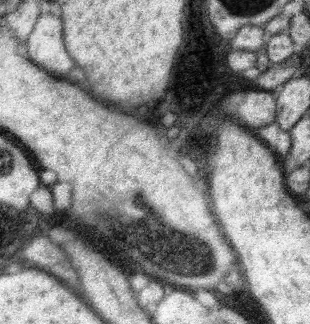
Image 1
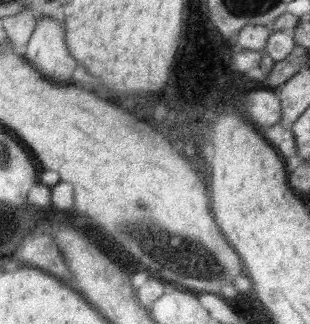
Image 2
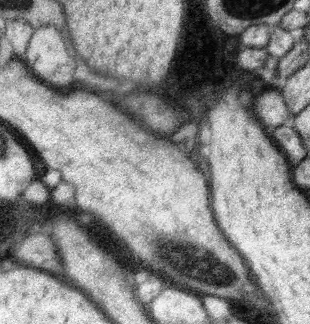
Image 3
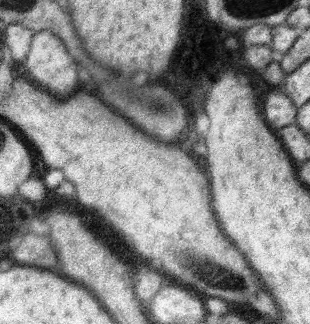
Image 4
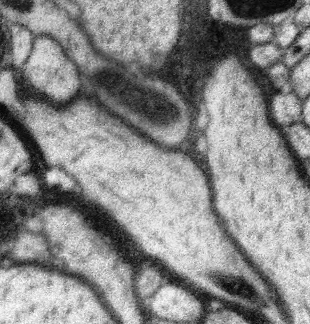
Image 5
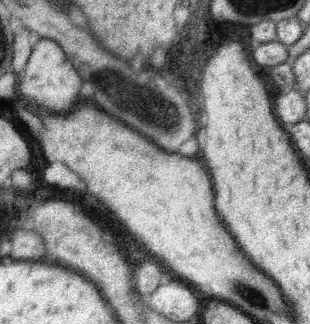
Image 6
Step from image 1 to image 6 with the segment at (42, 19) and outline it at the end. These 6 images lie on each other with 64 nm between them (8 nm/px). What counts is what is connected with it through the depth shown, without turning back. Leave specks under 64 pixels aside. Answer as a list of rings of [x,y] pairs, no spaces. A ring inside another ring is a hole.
[[[41,38],[33,46],[31,56],[25,64],[23,76],[17,82],[17,94],[29,104],[31,110],[35,108],[35,110],[47,110],[51,114],[67,114],[81,100],[81,94],[79,94],[81,82],[83,82],[83,78],[71,66],[63,48],[53,40]]]

